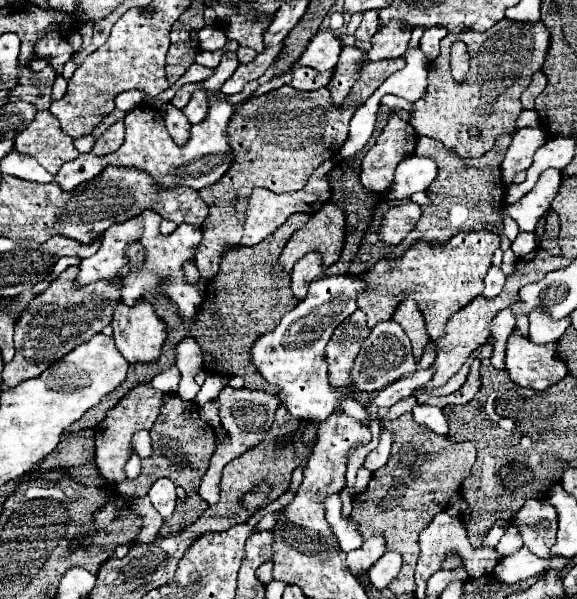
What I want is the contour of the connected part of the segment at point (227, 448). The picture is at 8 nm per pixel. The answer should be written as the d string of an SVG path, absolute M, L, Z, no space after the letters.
M224 387L216 401L220 403L220 421L222 421L220 425L222 425L226 437L218 439L210 467L208 467L206 475L202 477L202 483L198 489L200 497L208 505L216 505L216 501L220 499L220 477L222 477L224 465L230 463L232 459L240 457L242 453L246 453L252 445L258 445L258 441L264 441L264 437L268 435L268 429L272 427L276 409L280 407L280 399L276 395L270 395L264 391L250 391L246 387L242 387L242 389Z

